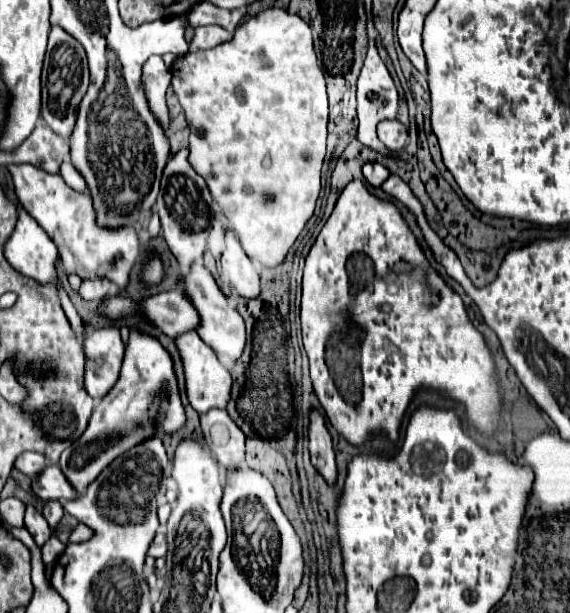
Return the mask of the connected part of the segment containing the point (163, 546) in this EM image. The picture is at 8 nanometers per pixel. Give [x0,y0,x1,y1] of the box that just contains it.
[148,533,168,559]

